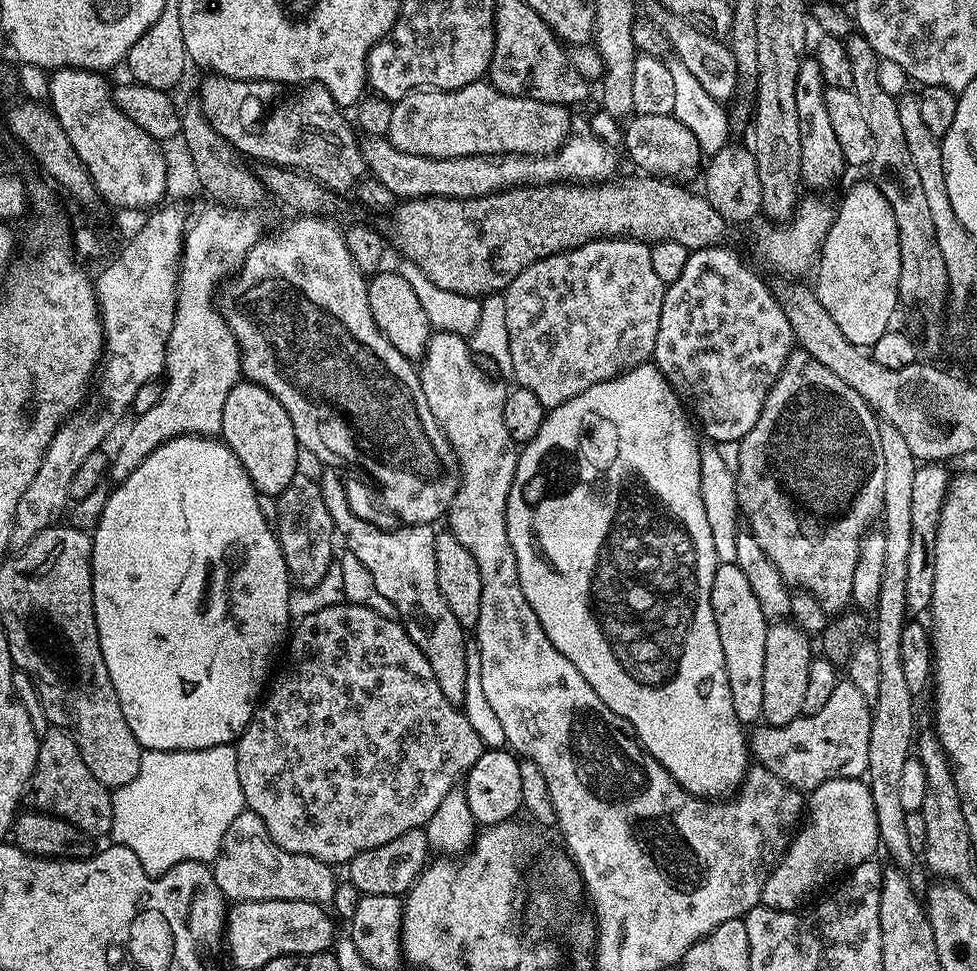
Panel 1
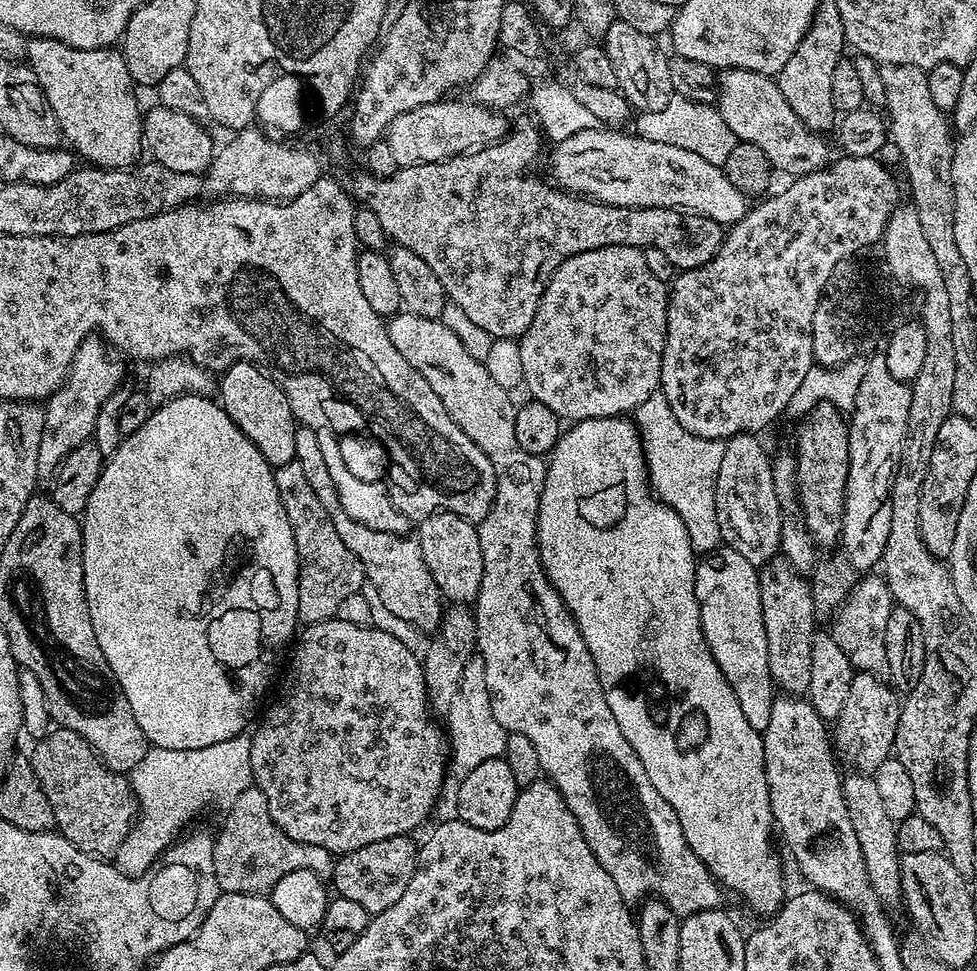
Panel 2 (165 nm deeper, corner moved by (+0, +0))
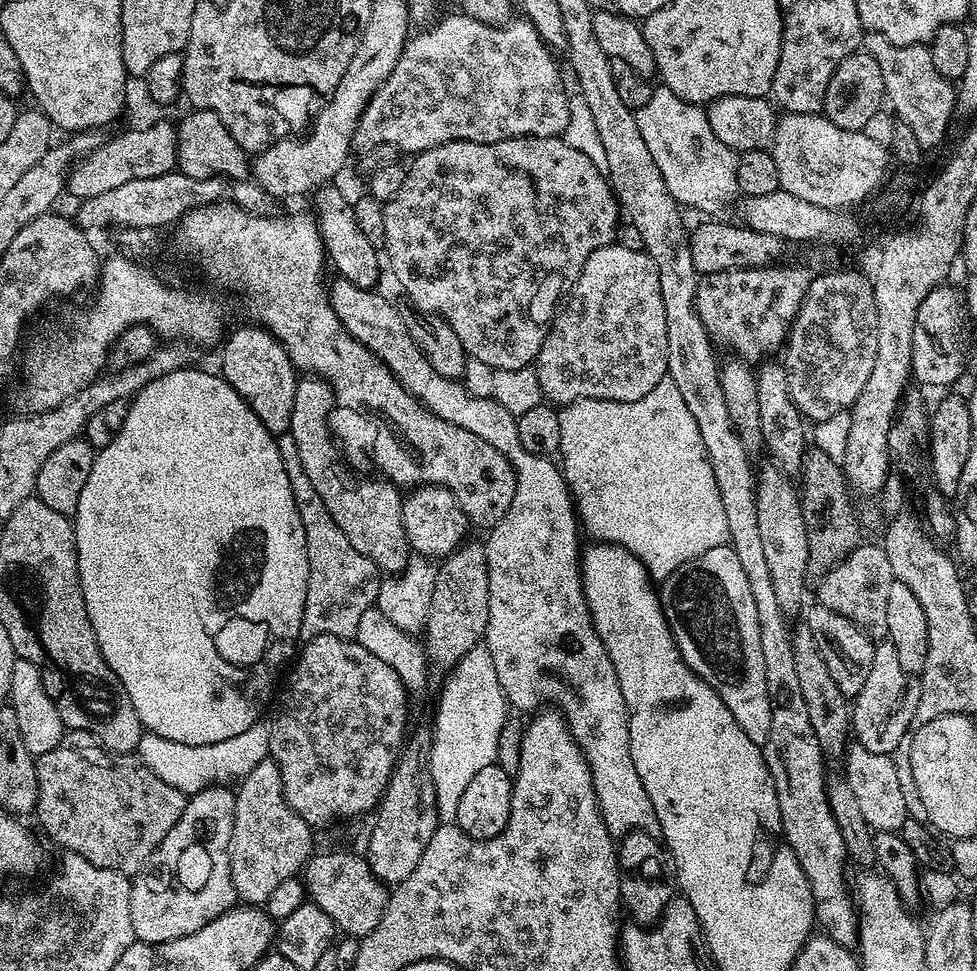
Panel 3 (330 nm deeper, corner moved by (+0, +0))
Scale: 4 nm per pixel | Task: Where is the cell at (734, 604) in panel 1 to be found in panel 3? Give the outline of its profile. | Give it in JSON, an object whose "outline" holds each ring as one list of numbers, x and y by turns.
{"outline":[[728,544,718,546,714,550,706,550,706,554,698,554,690,562,678,566,671,572,658,588,660,607,664,609,664,617,668,619,668,627,676,640,676,648,685,666,698,678,706,681,726,702,726,710,734,714,734,722,742,726,742,734,750,738,750,742,761,746,766,742,766,734,770,734,770,690,766,690,766,666,762,663,762,642,758,639,758,609,754,606,754,593,750,591,750,582,738,563,738,554]]}

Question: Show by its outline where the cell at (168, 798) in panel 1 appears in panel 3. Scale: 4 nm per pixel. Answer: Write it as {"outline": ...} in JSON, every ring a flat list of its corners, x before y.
{"outline":[[261,722,250,726,250,730,245,730,243,734,237,734,234,738,226,738,226,742,214,742,213,744,203,744,202,746,190,746,182,742,170,742,170,738,156,736,150,731,145,731,140,737,135,755,140,757,140,761,162,782,170,782,179,792,191,794,200,792,203,788,219,785,221,782,239,782,243,780,258,762,269,759,270,734,269,725]]}

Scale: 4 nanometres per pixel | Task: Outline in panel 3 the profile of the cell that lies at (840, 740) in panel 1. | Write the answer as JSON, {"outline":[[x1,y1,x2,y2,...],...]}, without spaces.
{"outline":[[887,642,877,643,870,678,866,678,866,686,862,686,850,708,855,743,866,746,866,750,874,750,874,754,886,756,895,753,913,727,919,697,919,683,902,670,894,646]]}

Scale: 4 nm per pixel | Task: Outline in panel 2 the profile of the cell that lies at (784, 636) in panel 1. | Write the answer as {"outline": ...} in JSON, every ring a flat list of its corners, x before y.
{"outline":[[783,558,759,569,762,622,766,626,766,654,773,685,781,693,803,697,810,686,810,646,818,631,811,583]]}

